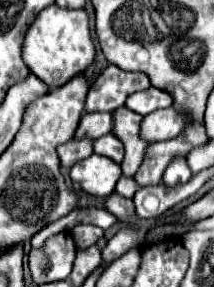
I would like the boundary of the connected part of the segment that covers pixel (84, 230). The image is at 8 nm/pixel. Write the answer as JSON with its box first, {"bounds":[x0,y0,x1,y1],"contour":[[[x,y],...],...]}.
{"bounds":[71,225,103,249],"contour":[[[77,225],[73,231],[71,231],[73,239],[75,239],[75,245],[77,249],[85,249],[85,247],[91,247],[95,245],[95,241],[103,235],[103,231],[95,225]]]}

